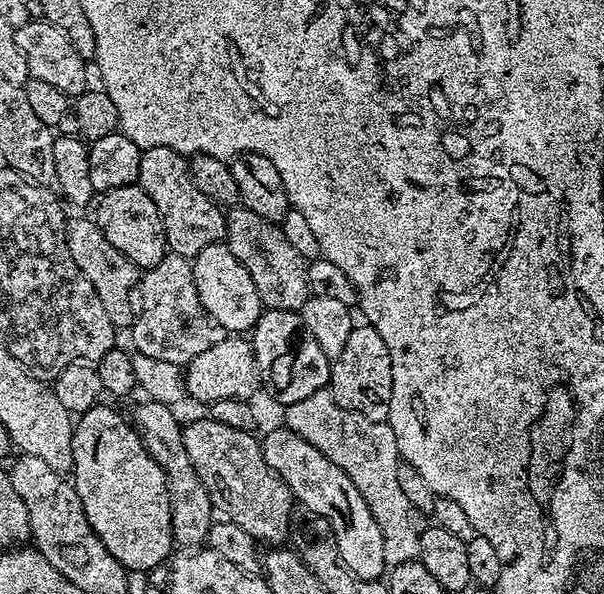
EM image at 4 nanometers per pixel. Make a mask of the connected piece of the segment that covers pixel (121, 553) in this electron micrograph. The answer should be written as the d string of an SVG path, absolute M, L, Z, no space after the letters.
M106 405L93 406L88 412L77 415L72 436L72 481L84 504L84 516L88 516L88 524L92 532L100 536L104 548L108 548L108 552L112 552L127 571L149 572L163 565L176 546L172 532L170 486L160 464L156 464L153 456L146 451L131 419Z

